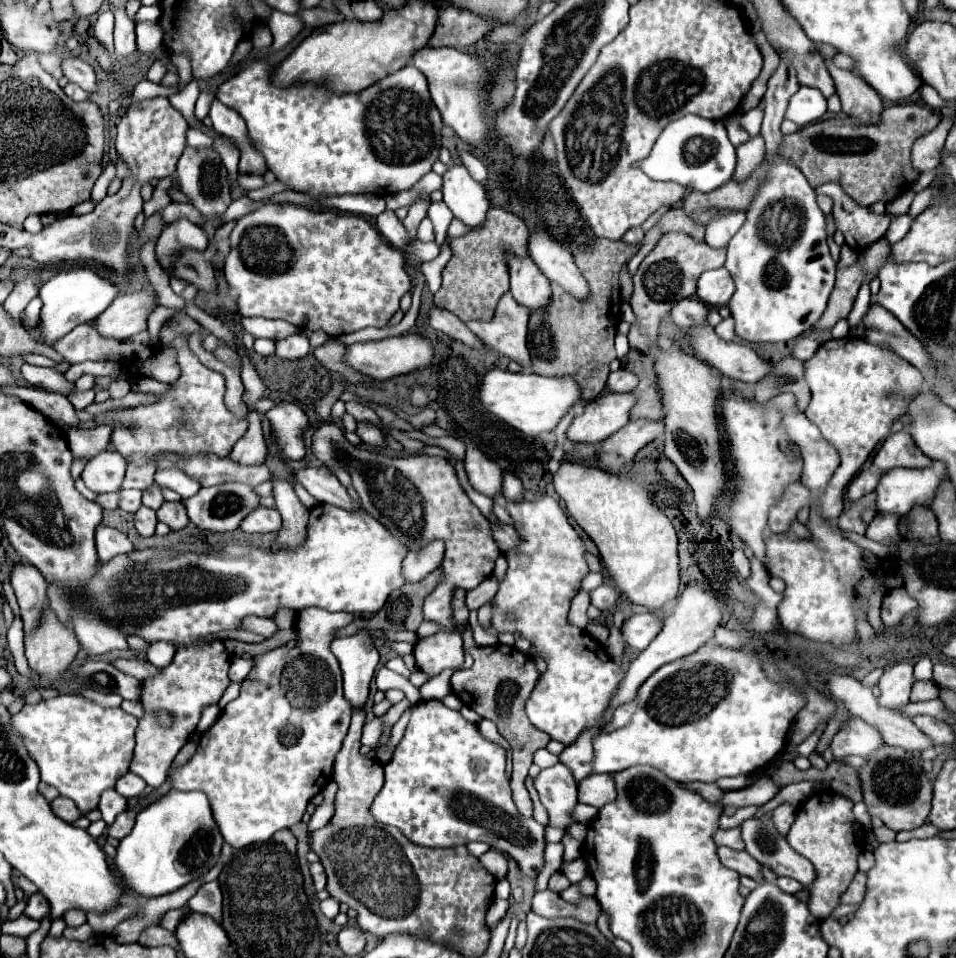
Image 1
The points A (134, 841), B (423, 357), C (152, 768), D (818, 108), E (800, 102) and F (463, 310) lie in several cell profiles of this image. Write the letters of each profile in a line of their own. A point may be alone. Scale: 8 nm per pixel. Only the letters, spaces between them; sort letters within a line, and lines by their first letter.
A
B
C
D E
F

